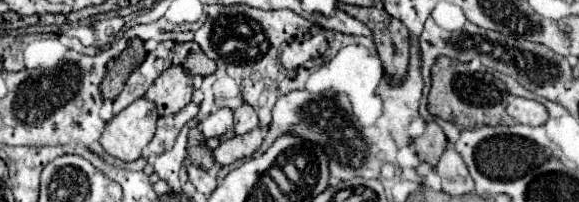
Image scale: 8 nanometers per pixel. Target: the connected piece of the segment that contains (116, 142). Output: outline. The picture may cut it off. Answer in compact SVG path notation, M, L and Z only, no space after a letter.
M145 97L135 99L107 123L101 135L103 149L121 161L139 159L155 135L157 119L159 115L155 111L155 103Z

